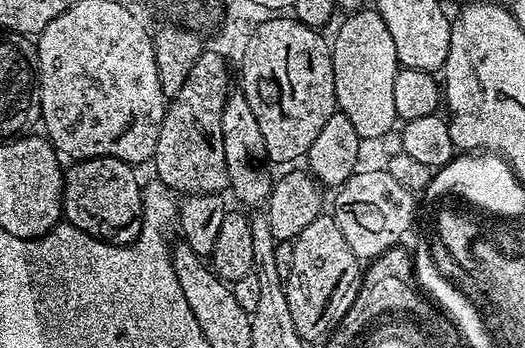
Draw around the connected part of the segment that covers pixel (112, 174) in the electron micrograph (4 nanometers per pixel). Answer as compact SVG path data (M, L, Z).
M93 158L89 160L76 161L71 168L64 171L63 180L63 213L64 219L74 225L83 233L104 240L107 243L129 246L139 236L142 224L142 185L135 174L136 169L123 159Z

